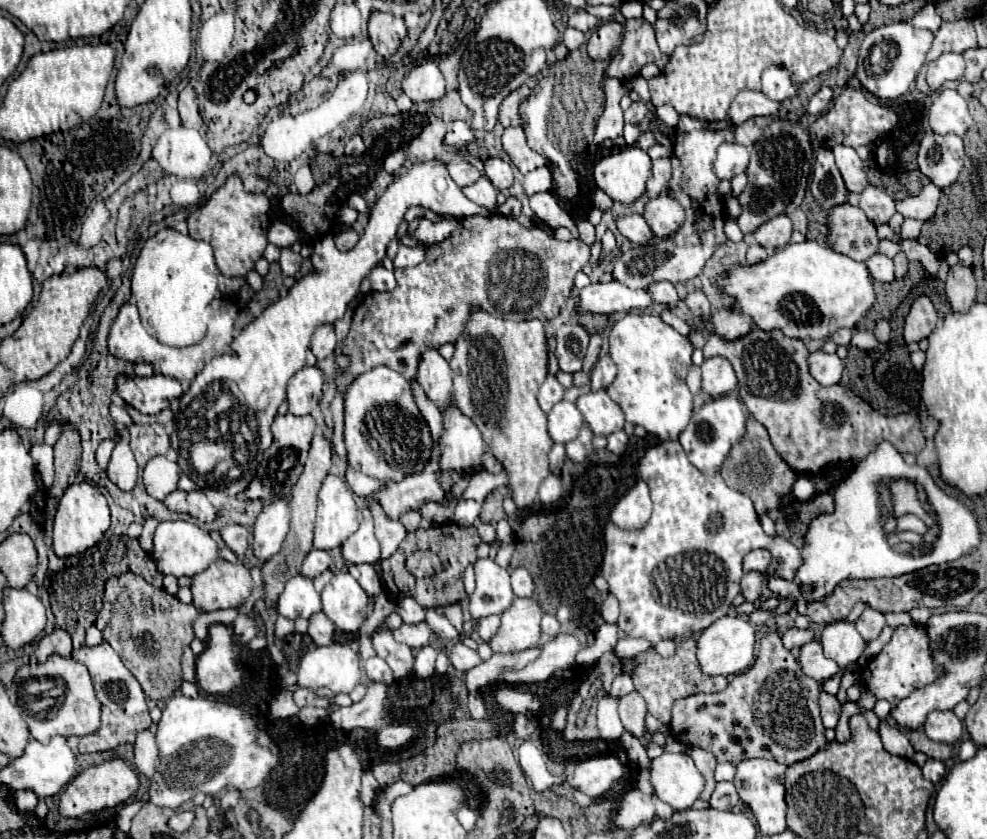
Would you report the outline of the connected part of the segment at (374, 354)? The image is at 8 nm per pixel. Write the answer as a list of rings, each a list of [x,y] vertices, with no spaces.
[[[494,214],[494,216],[470,216],[470,218],[462,218],[458,220],[454,232],[442,240],[442,242],[436,242],[436,244],[430,244],[426,246],[424,242],[420,242],[420,248],[426,252],[424,260],[420,264],[416,264],[414,268],[396,268],[396,282],[398,286],[392,290],[392,292],[368,292],[366,298],[356,306],[354,310],[354,318],[352,318],[352,328],[342,344],[342,354],[350,358],[350,364],[346,370],[336,370],[336,388],[344,394],[346,388],[350,386],[350,382],[360,376],[362,372],[368,372],[370,368],[374,366],[388,366],[392,370],[396,370],[398,374],[402,374],[406,380],[414,380],[416,378],[416,370],[418,370],[418,360],[422,358],[422,352],[426,348],[440,348],[442,344],[454,344],[458,340],[458,336],[462,334],[462,330],[466,328],[468,320],[470,320],[470,306],[478,306],[480,310],[484,312],[490,312],[492,316],[498,316],[498,318],[504,318],[504,320],[532,320],[532,318],[538,318],[538,320],[552,320],[558,316],[562,304],[570,298],[572,294],[572,288],[574,288],[574,276],[578,270],[582,270],[588,262],[590,262],[590,246],[584,244],[580,238],[572,238],[572,240],[556,240],[550,232],[534,226],[534,228],[524,228],[522,224],[518,224],[514,218],[508,218],[508,216],[500,216],[500,214]]]

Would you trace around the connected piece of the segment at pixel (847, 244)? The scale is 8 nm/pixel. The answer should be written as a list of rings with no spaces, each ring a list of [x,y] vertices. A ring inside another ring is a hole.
[[[840,204],[828,212],[828,246],[852,260],[866,262],[878,252],[880,238],[866,214],[852,204]]]

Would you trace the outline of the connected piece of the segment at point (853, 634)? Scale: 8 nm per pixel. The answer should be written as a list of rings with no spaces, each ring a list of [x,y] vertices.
[[[848,620],[828,624],[822,632],[820,644],[824,648],[824,656],[834,660],[840,668],[858,660],[864,652],[864,640]]]

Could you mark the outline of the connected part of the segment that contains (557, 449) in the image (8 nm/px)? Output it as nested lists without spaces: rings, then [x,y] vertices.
[[[554,444],[552,450],[550,450],[550,470],[552,470],[556,476],[560,476],[564,458],[566,458],[566,454],[564,454],[564,446],[562,446],[562,444]]]

